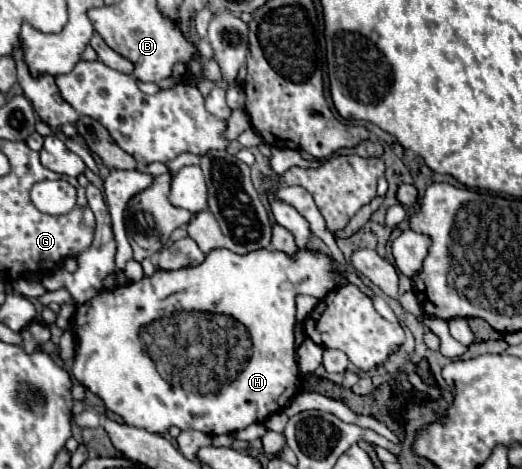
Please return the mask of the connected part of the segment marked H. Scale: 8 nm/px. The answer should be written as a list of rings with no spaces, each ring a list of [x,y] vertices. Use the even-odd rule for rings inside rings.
[[[213,250],[207,254],[205,262],[191,268],[181,270],[157,270],[151,278],[143,278],[139,282],[123,284],[111,290],[101,290],[95,298],[89,302],[77,306],[73,316],[73,332],[77,336],[77,350],[73,360],[73,376],[93,394],[97,394],[109,410],[119,414],[125,424],[139,426],[147,432],[165,434],[171,426],[177,426],[181,430],[201,430],[205,434],[233,434],[237,430],[247,428],[253,422],[263,422],[269,414],[281,410],[289,404],[289,400],[299,390],[299,368],[295,362],[295,296],[297,294],[311,294],[315,298],[323,298],[331,288],[337,286],[341,276],[337,276],[331,268],[331,260],[321,252],[303,250],[297,252],[295,258],[287,258],[287,254],[279,254],[277,250],[255,250],[251,254],[239,256],[231,250]],[[233,332],[233,344],[211,344],[217,340],[231,340]]]

